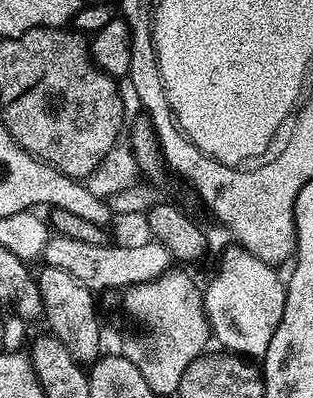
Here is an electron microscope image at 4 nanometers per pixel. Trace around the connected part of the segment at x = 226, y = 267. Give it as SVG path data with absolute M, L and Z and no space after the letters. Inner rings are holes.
M231 244L222 253L221 271L203 290L204 311L213 338L228 348L225 350L250 359L262 359L281 322L287 288L273 266L258 259L244 246Z

